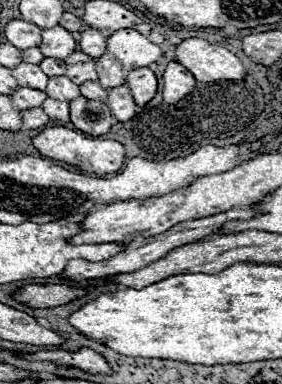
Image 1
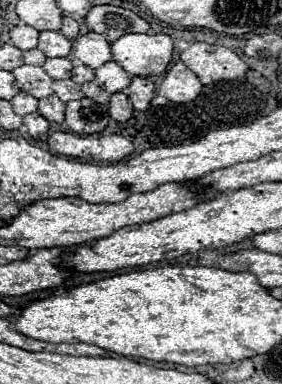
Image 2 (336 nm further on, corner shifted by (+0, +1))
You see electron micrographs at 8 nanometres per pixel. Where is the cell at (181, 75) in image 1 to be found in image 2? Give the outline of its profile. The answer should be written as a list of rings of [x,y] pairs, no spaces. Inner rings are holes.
[[[176,61],[168,69],[168,73],[158,89],[158,93],[162,97],[166,97],[174,103],[188,103],[188,101],[196,99],[200,95],[200,91],[202,91],[200,79],[182,61]]]

